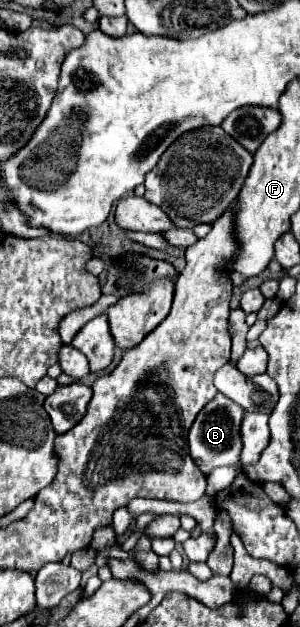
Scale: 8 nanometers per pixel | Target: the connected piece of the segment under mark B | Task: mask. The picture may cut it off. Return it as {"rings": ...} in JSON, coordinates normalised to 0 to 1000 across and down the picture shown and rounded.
{"rings":[[[727,627],[653,665],[653,671],[633,681],[627,691],[627,710],[633,726],[647,738],[680,751],[700,754],[727,745],[767,745],[800,742],[800,719],[807,719],[807,700],[800,700],[800,678],[813,668],[813,652],[780,643],[767,633]]]}

